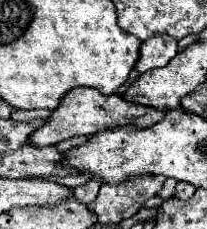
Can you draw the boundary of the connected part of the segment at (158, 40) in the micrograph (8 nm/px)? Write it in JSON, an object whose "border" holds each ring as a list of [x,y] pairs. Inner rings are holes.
{"border":[[[154,35],[140,45],[140,59],[134,65],[138,73],[146,73],[156,67],[166,67],[168,61],[178,53],[176,39],[168,35]]]}

